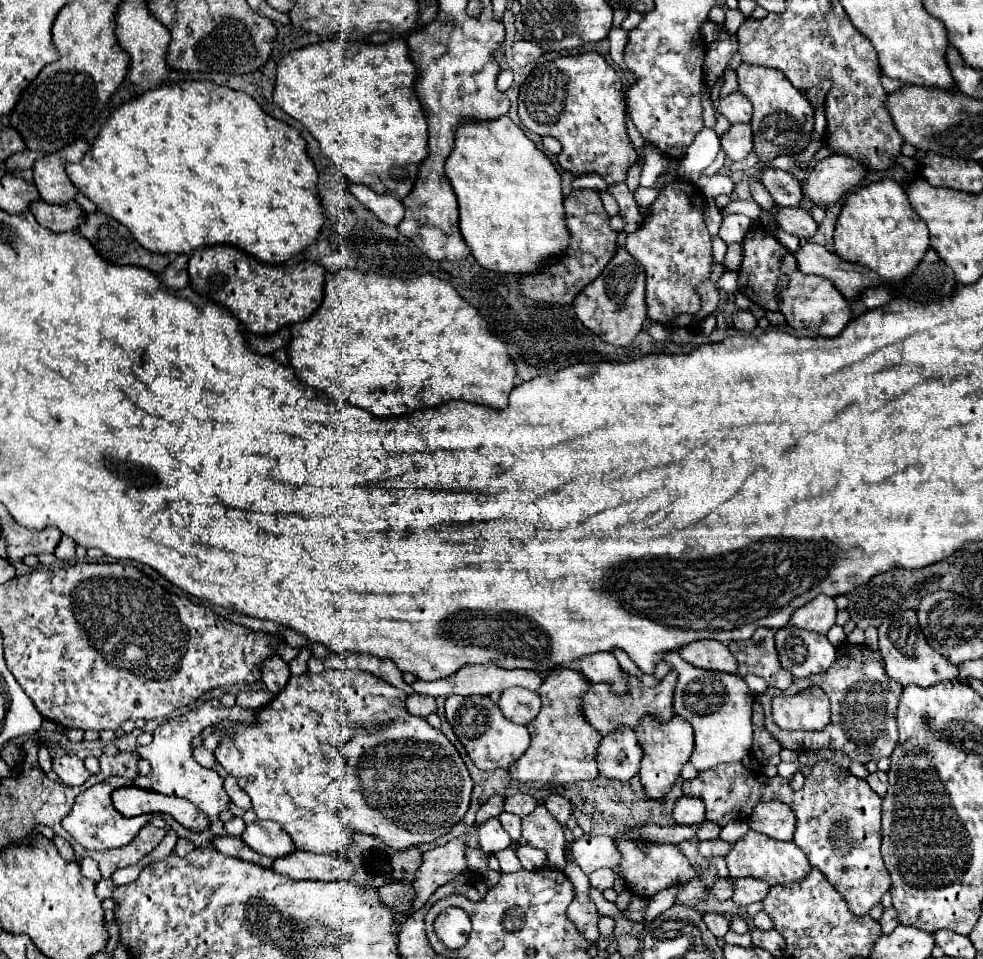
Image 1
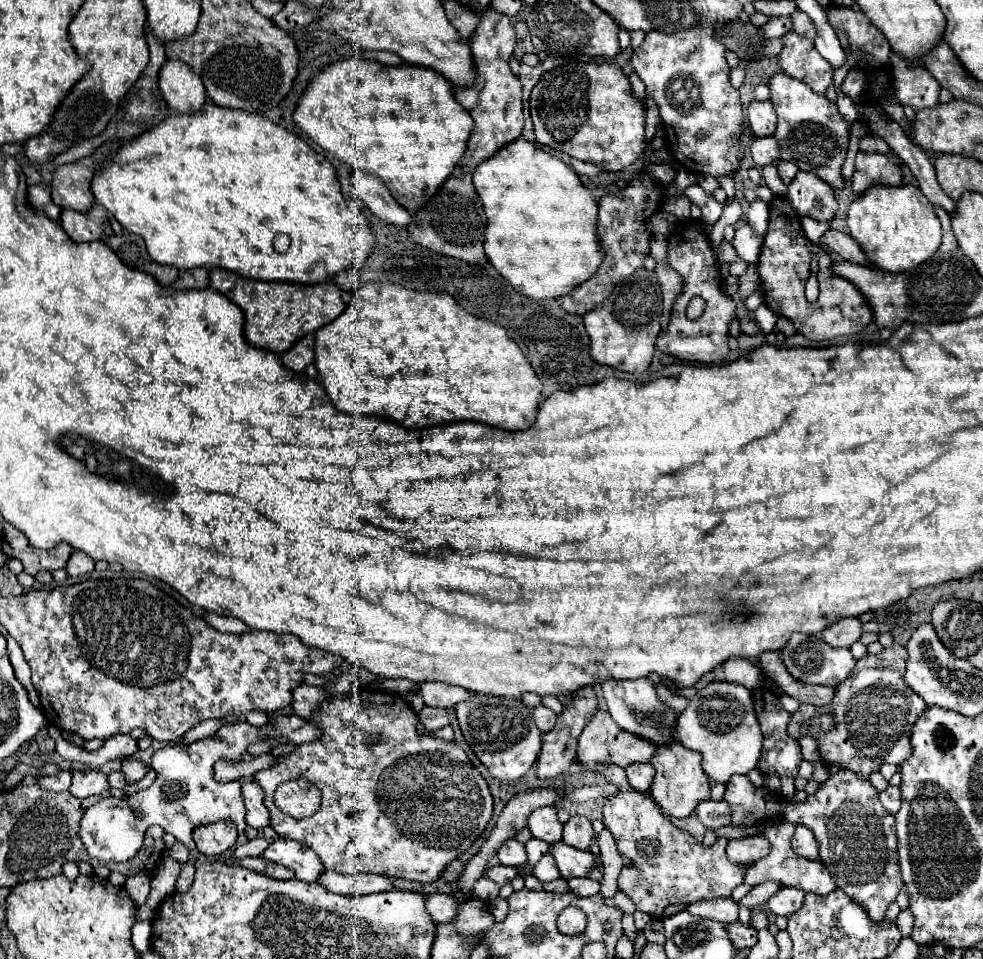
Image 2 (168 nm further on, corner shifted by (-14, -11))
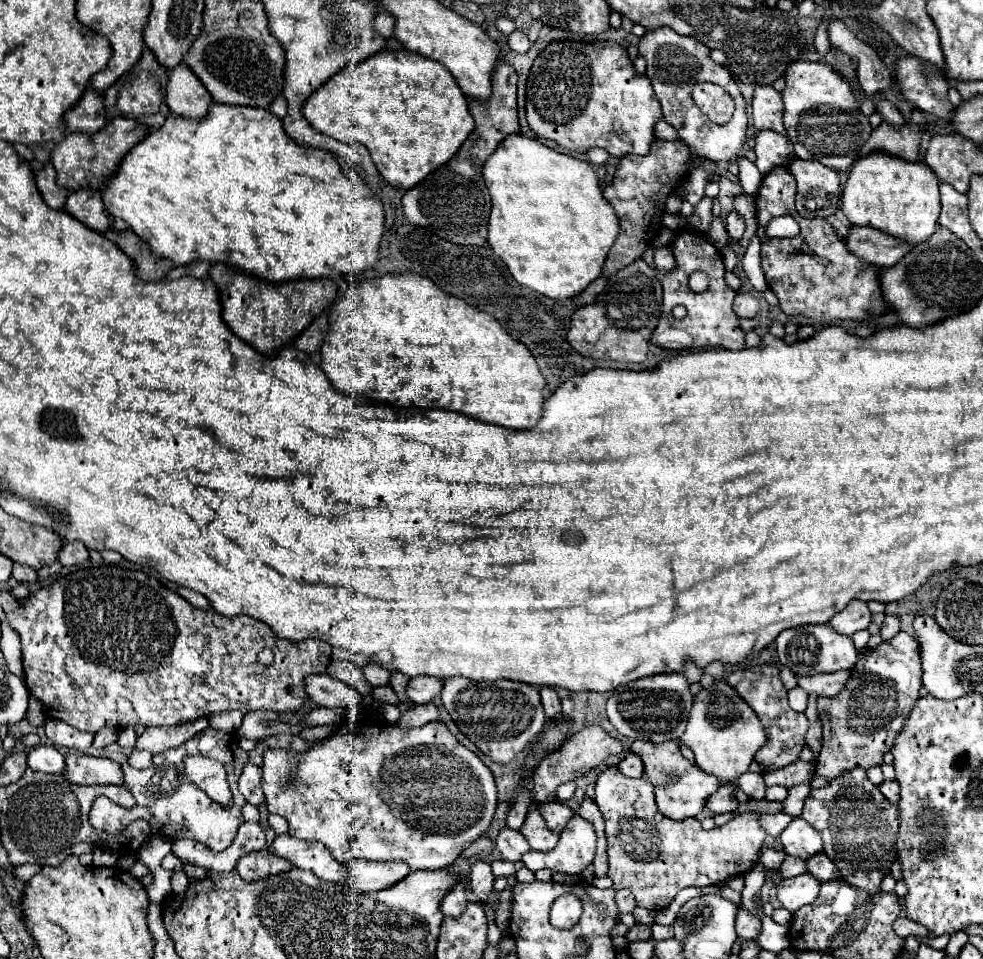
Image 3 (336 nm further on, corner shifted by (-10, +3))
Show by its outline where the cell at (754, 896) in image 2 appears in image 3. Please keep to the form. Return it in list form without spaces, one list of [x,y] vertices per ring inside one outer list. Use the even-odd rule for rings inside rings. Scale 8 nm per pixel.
[[[787,857],[779,869],[779,877],[781,879],[787,879],[787,877],[797,877],[797,875],[803,875],[807,873],[807,863],[803,859],[797,859],[797,857]]]

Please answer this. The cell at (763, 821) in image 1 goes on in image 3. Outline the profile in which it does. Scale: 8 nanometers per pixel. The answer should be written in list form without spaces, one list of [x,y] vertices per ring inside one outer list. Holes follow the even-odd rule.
[[[801,817],[791,821],[791,825],[787,825],[787,829],[779,835],[779,839],[781,839],[783,851],[791,857],[807,859],[823,851],[823,841],[819,837],[819,831],[815,831]]]

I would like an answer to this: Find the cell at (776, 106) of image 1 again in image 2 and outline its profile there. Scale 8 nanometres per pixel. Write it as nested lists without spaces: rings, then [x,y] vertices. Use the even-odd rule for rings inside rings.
[[[775,73],[767,85],[771,89],[769,101],[777,113],[775,139],[781,151],[777,163],[795,163],[799,169],[819,175],[831,187],[843,189],[845,181],[841,177],[841,165],[847,155],[849,133],[847,123],[837,111],[837,105],[831,103],[825,95],[811,91],[803,81],[795,81],[785,73]]]

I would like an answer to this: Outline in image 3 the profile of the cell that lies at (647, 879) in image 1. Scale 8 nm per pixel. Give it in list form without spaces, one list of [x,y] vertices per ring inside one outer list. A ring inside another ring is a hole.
[[[615,765],[601,771],[595,783],[595,803],[605,819],[605,835],[607,835],[607,855],[609,855],[609,871],[607,875],[613,881],[613,889],[629,889],[639,907],[661,911],[669,907],[673,897],[685,887],[705,887],[727,881],[735,875],[745,875],[759,859],[759,849],[767,837],[759,825],[759,813],[739,813],[735,819],[725,823],[723,827],[715,827],[705,831],[697,819],[671,821],[655,809],[655,797],[651,783],[647,779],[629,779]]]

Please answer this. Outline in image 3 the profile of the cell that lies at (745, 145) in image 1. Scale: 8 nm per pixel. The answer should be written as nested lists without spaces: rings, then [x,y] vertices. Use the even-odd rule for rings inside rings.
[[[759,131],[755,141],[755,165],[761,175],[767,175],[775,165],[787,165],[787,161],[795,155],[791,141],[775,131]]]

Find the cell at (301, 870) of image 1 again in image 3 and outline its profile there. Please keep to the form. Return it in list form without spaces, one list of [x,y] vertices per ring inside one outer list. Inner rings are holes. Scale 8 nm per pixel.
[[[357,859],[349,865],[349,873],[351,873],[349,885],[369,893],[389,889],[391,885],[405,879],[411,873],[411,869],[407,869],[407,865],[403,863],[375,863]]]

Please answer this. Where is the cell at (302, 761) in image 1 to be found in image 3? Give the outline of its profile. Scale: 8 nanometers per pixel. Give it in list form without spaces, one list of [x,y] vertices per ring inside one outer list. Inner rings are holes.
[[[431,721],[419,729],[401,729],[397,725],[381,725],[377,737],[347,737],[347,731],[335,731],[327,741],[317,743],[309,747],[303,753],[293,753],[285,749],[267,749],[263,755],[263,793],[267,799],[269,813],[277,813],[289,821],[289,835],[297,839],[311,839],[321,841],[341,865],[347,865],[347,861],[353,859],[365,859],[365,861],[403,861],[411,869],[443,869],[451,867],[455,857],[471,845],[477,837],[481,837],[495,815],[497,809],[497,787],[491,769],[467,747],[463,747],[441,721]]]

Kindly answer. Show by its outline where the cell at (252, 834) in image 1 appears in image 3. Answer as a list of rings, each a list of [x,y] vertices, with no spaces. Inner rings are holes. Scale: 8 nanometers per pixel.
[[[277,835],[277,839],[273,841],[273,853],[283,859],[289,859],[299,869],[311,871],[323,881],[329,881],[329,883],[349,881],[347,867],[335,861],[331,851],[323,843],[295,839],[291,835]]]

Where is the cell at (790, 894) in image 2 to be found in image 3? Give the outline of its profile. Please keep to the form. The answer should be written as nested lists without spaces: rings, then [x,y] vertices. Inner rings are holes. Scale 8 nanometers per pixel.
[[[805,873],[793,879],[783,879],[777,885],[777,897],[787,911],[795,913],[803,905],[809,905],[811,901],[815,901],[815,897],[819,895],[819,887],[821,887],[821,881],[811,877],[811,873]]]

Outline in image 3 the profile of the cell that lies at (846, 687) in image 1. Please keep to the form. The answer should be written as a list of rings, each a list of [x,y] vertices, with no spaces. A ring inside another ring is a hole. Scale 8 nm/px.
[[[905,631],[877,649],[859,653],[851,679],[839,697],[819,697],[817,713],[823,723],[823,747],[817,757],[817,775],[835,779],[855,767],[871,769],[883,763],[883,755],[893,747],[905,719],[921,695],[921,657],[919,643]]]

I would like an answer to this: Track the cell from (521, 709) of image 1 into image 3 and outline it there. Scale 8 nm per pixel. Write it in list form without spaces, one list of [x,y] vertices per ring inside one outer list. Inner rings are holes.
[[[541,687],[541,703],[543,703],[545,715],[547,715],[549,719],[561,713],[561,699],[559,699],[559,695],[555,693],[555,689],[551,689],[551,687]]]

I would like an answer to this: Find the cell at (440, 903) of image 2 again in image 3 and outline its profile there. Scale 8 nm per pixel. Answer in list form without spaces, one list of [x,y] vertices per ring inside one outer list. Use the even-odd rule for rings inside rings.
[[[457,883],[455,889],[449,891],[447,897],[443,899],[441,911],[443,911],[447,917],[461,917],[463,909],[465,909],[467,903],[469,903],[469,899],[467,899],[467,895],[465,895],[465,889],[467,889],[465,883]]]

